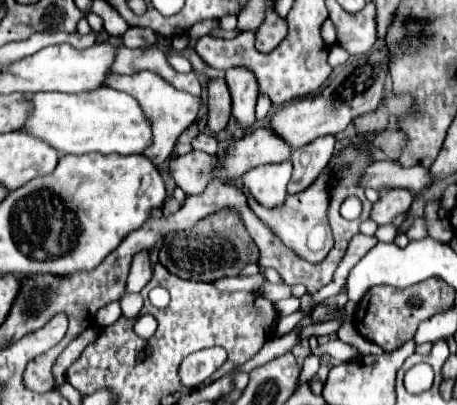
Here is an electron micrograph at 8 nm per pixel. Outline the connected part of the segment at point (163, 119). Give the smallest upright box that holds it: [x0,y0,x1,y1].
[104,70,202,166]

